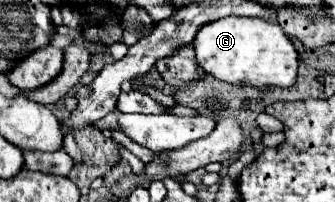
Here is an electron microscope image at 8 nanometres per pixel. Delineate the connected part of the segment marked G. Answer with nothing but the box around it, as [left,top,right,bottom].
[193,17,299,87]

